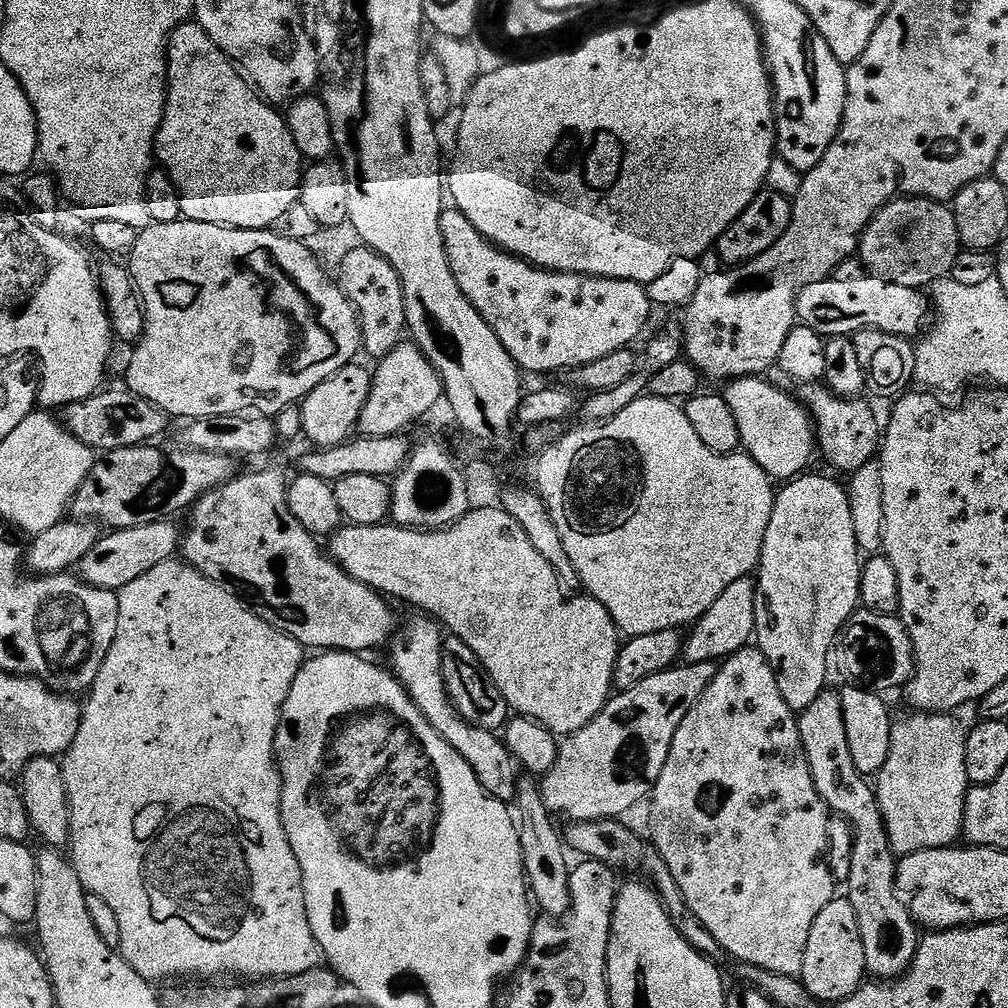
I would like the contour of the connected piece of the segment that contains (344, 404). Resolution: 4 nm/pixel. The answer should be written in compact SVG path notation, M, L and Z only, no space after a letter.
M360 362L347 364L342 370L338 370L326 382L322 382L308 396L304 397L300 413L302 414L302 426L304 427L303 435L308 436L308 440L317 449L325 450L336 448L340 445L349 443L350 437L357 431L360 415L366 406L366 400L370 398L370 386L372 385L372 372L364 369Z

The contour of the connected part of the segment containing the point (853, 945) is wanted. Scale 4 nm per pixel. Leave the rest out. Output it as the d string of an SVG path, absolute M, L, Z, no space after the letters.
M833 898L810 930L799 979L813 1001L825 1000L835 1005L858 991L865 983L867 971L866 954L862 950L854 910L843 899Z

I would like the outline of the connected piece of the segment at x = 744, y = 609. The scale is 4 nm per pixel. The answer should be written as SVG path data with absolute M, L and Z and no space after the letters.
M752 582L734 583L718 598L718 602L714 602L714 606L710 608L708 613L701 619L696 621L691 629L692 637L683 645L683 659L689 660L692 666L708 666L711 660L723 662L729 656L735 656L737 652L741 652L743 648L749 647L753 643L754 633L756 630L756 586Z

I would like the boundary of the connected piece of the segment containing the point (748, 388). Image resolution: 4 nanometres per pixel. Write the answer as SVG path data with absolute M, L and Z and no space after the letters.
M761 377L733 380L725 388L722 395L734 415L743 451L774 482L799 477L816 454L815 427L809 411Z

